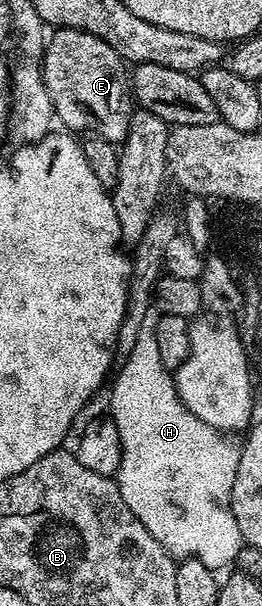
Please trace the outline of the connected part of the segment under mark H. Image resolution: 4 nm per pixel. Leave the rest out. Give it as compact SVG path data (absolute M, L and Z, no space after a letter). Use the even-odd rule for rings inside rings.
M152 311L145 315L145 319L141 319L141 331L137 331L137 344L133 347L133 351L129 351L129 355L122 360L123 367L114 374L111 385L111 410L109 416L113 423L117 423L117 435L121 435L121 463L117 474L117 484L121 491L121 499L125 499L125 503L129 503L129 511L133 511L133 515L137 515L137 519L141 519L141 523L145 523L145 527L149 531L149 535L153 535L153 539L157 539L157 543L161 543L161 547L165 547L165 551L176 559L186 559L195 557L201 563L205 563L205 567L209 567L212 571L219 571L222 565L227 565L239 553L239 548L244 548L245 542L241 531L237 527L237 519L233 519L233 511L231 510L231 492L233 491L233 479L237 475L237 463L239 462L240 446L235 445L230 436L219 430L209 427L209 423L201 423L201 419L197 419L197 415L193 415L181 403L181 399L175 390L175 379L172 370L166 369L161 363L161 355L157 348L157 323L160 314Z

